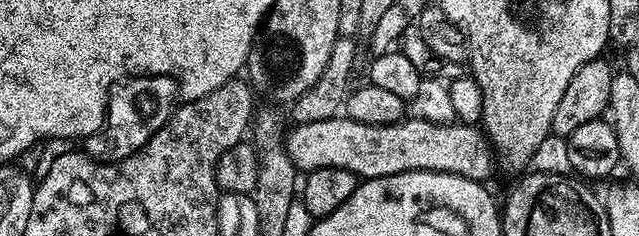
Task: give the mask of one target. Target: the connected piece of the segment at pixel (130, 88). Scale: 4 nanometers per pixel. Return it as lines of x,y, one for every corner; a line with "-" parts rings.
164,76
120,77
109,92
105,126
98,133
84,138
84,152
102,163
116,163
138,153
169,121
175,108
173,93
175,97
178,89
176,80

